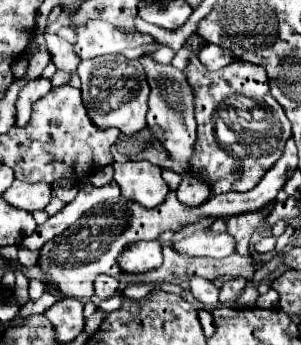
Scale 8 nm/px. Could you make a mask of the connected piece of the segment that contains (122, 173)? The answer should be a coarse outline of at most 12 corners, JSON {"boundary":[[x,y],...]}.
{"boundary":[[147,160],[115,162],[121,194],[155,208],[169,192]]}

